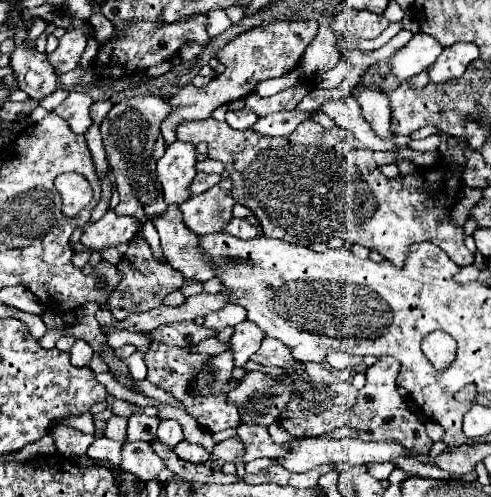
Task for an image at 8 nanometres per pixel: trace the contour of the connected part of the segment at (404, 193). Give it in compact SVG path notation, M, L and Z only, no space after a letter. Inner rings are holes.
M206 118L180 124L178 138L186 142L208 144L208 158L216 158L226 164L226 172L234 182L232 196L254 212L268 238L310 246L312 242L328 242L332 236L340 236L348 244L362 244L380 252L394 266L402 266L410 244L432 242L438 244L460 266L474 262L474 254L464 246L464 226L452 222L452 208L458 200L462 172L466 168L464 150L470 148L468 140L464 138L450 136L446 140L448 152L440 156L440 160L446 160L446 164L440 162L432 168L419 169L419 173L399 175L395 179L382 176L378 164L372 158L372 150L362 146L362 142L356 140L350 130L340 126L324 130L316 122L302 122L288 136L260 136L252 128L234 130L225 121L216 122L214 118ZM454 164L458 164L460 170L454 170Z

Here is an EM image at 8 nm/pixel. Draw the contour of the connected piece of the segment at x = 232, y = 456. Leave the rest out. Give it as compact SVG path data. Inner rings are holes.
M236 436L219 442L215 446L212 454L226 462L233 462L236 464L243 461L245 453L244 443L239 436Z

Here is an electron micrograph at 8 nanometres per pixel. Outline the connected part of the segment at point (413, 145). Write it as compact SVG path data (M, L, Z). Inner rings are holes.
M432 135L422 140L411 140L408 147L415 151L435 152L438 149L438 135Z

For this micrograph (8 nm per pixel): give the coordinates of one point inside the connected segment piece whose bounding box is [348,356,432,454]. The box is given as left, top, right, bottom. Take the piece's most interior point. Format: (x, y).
(380, 413)

